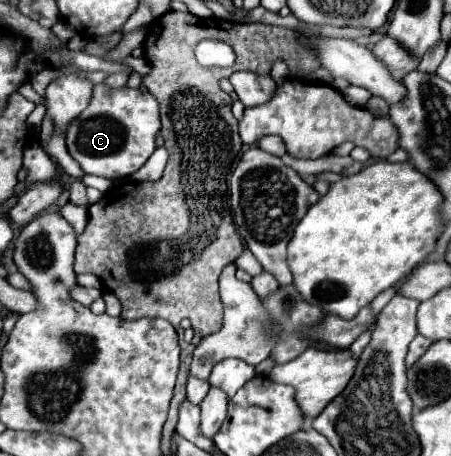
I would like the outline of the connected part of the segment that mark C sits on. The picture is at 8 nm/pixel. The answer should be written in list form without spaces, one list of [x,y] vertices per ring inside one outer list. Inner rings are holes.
[[[94,85],[94,93],[90,99],[90,105],[86,111],[70,125],[70,131],[66,135],[66,145],[70,155],[80,163],[80,167],[86,173],[116,179],[116,177],[130,177],[134,171],[138,171],[152,151],[156,149],[156,133],[160,131],[160,113],[158,113],[158,101],[146,91],[124,87],[122,91],[114,91],[106,85]]]

